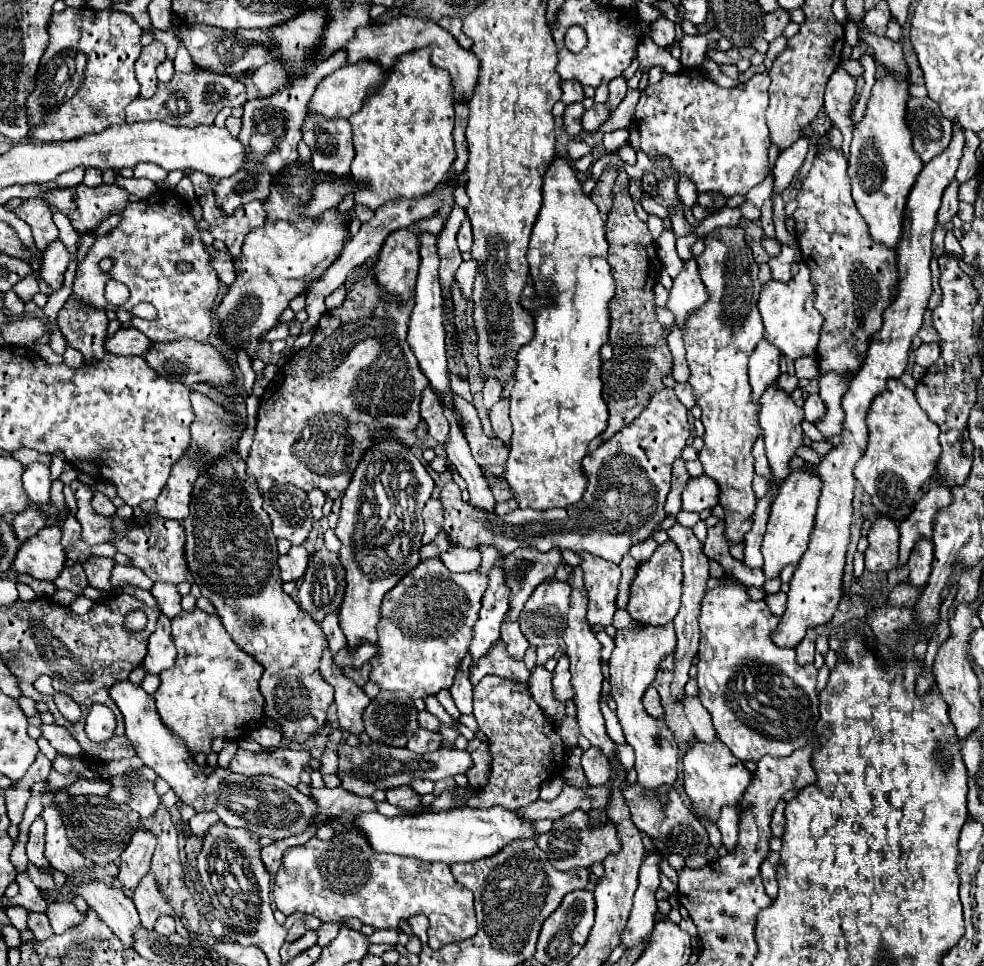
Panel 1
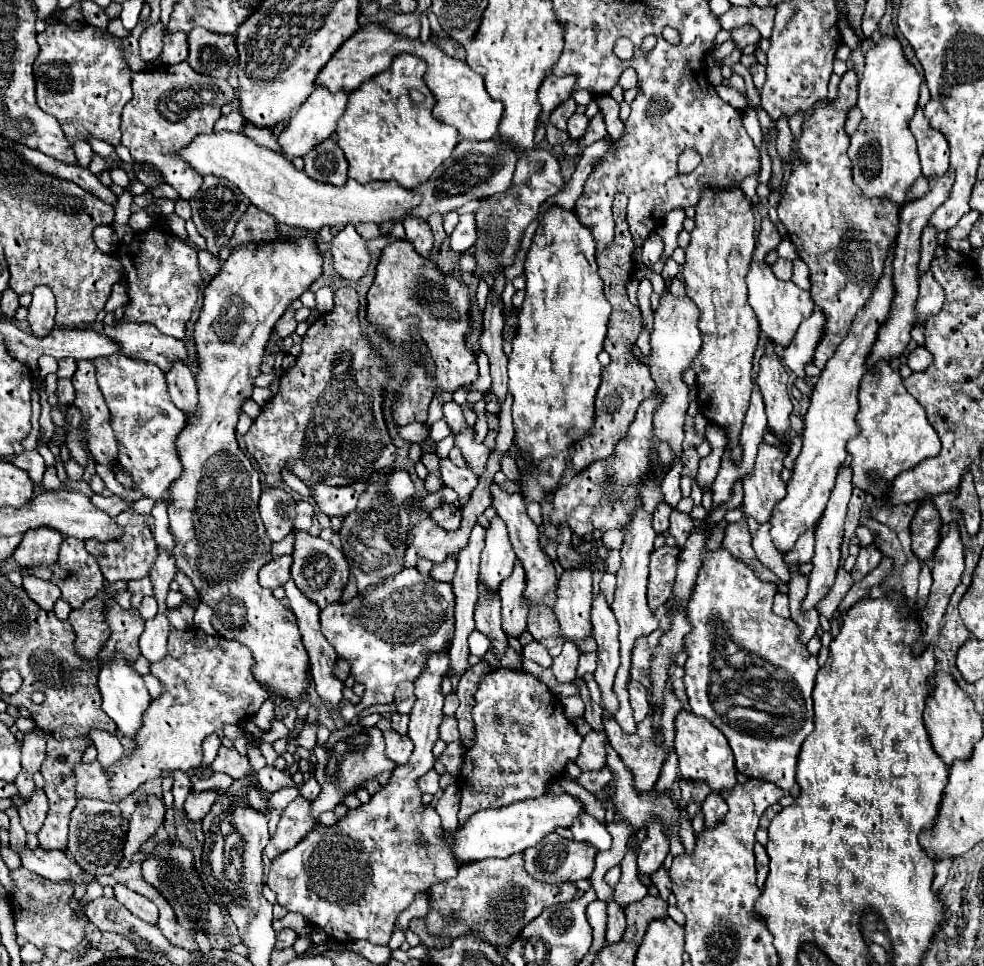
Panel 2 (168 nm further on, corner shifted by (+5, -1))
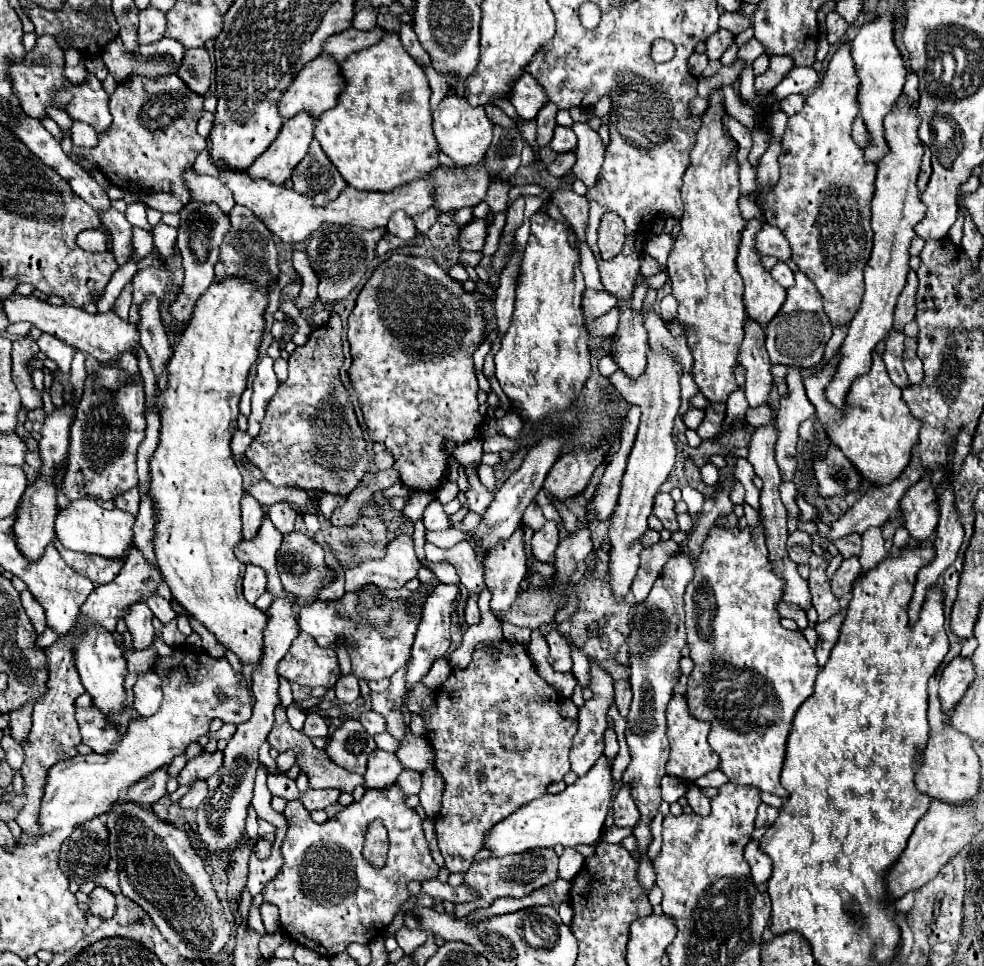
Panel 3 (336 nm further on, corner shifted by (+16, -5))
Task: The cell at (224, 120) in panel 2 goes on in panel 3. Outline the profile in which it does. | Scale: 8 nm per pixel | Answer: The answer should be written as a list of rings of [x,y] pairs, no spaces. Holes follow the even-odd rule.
[[[202,112],[200,120],[198,120],[198,134],[202,138],[208,138],[208,132],[212,132],[212,124],[214,124],[214,114]]]

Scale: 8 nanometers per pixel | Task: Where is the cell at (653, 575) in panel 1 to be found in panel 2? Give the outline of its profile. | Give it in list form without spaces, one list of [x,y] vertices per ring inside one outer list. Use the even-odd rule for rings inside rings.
[[[661,546],[651,554],[651,572],[649,572],[649,586],[647,586],[647,600],[649,608],[655,612],[659,606],[665,606],[671,596],[671,584],[675,578],[675,564],[677,564],[679,548],[677,546]]]

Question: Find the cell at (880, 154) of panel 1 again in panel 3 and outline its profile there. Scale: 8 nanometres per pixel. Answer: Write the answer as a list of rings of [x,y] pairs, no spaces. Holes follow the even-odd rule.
[[[890,14],[878,16],[874,22],[864,24],[858,36],[852,40],[852,58],[856,64],[856,72],[860,78],[858,84],[858,112],[864,118],[866,130],[868,130],[868,146],[864,148],[864,160],[878,164],[882,156],[888,154],[888,144],[884,140],[884,116],[892,112],[898,98],[902,96],[902,88],[906,82],[906,66],[902,62],[902,56],[892,40],[894,26]]]

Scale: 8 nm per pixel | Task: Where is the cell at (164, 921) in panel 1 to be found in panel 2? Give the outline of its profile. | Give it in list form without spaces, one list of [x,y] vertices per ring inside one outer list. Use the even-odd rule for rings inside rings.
[[[115,884],[113,886],[113,892],[115,892],[115,898],[137,918],[149,922],[149,924],[155,924],[155,916],[157,914],[157,908],[155,904],[151,904],[151,900],[147,900],[145,896],[139,896],[137,892],[131,892],[127,886],[123,884]]]

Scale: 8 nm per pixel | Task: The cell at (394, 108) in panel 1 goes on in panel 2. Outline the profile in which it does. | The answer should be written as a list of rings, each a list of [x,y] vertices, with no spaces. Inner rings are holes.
[[[399,54],[391,66],[351,92],[345,114],[337,122],[337,144],[349,162],[349,176],[359,184],[371,180],[397,180],[413,190],[455,150],[459,134],[455,128],[435,120],[431,110],[435,96],[423,82],[425,62],[415,54]],[[411,90],[425,94],[424,100],[412,100]]]

